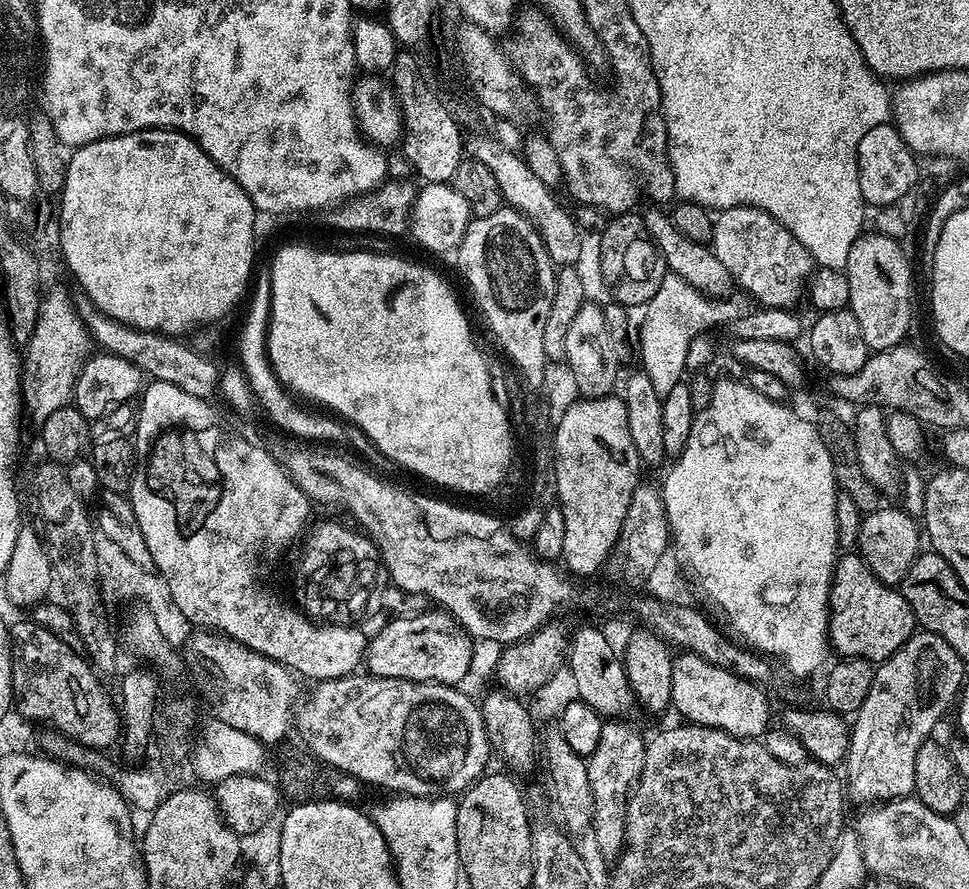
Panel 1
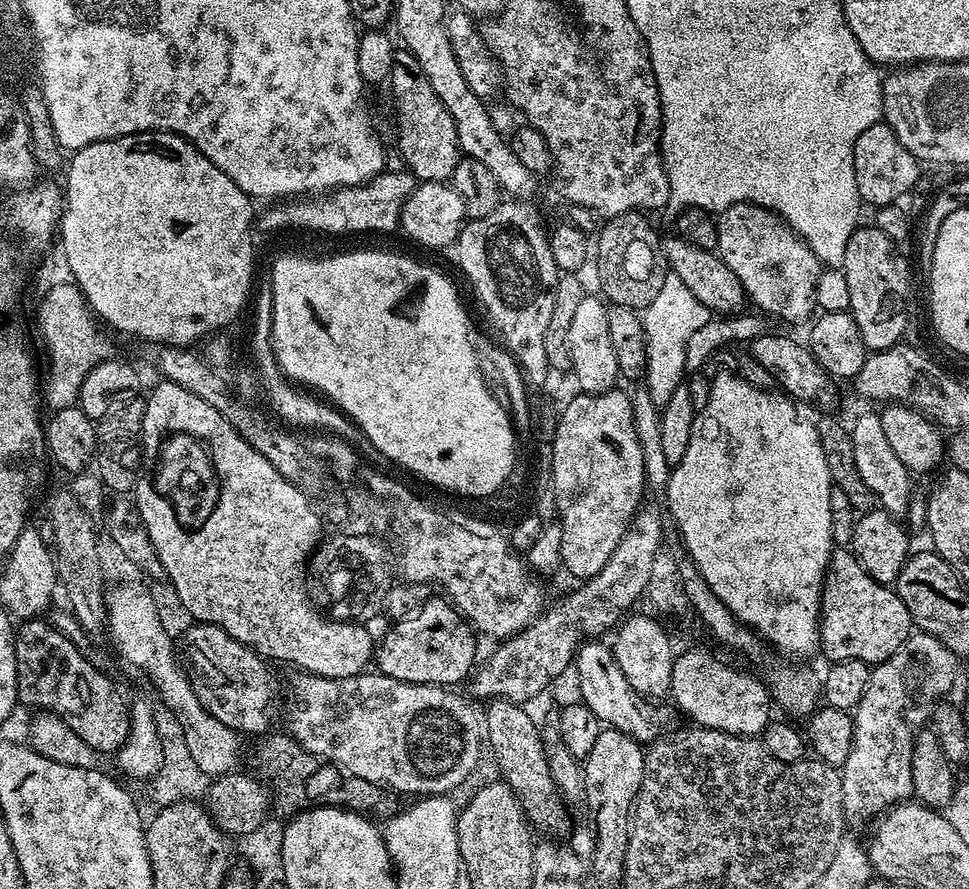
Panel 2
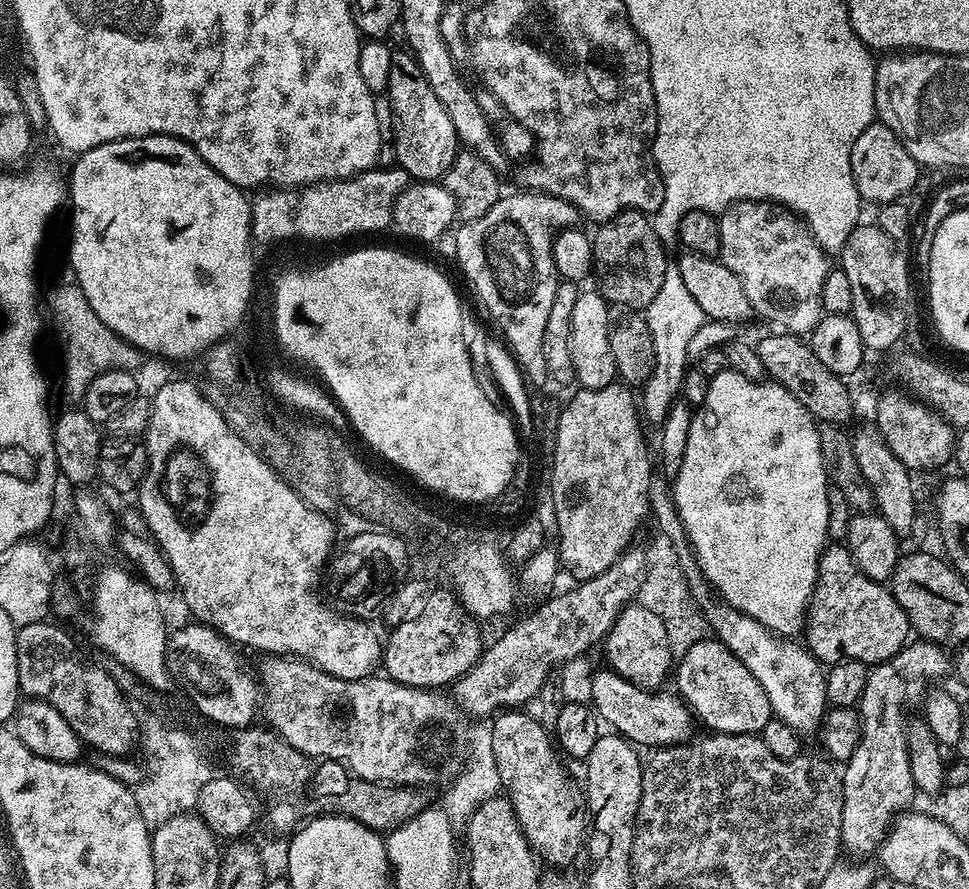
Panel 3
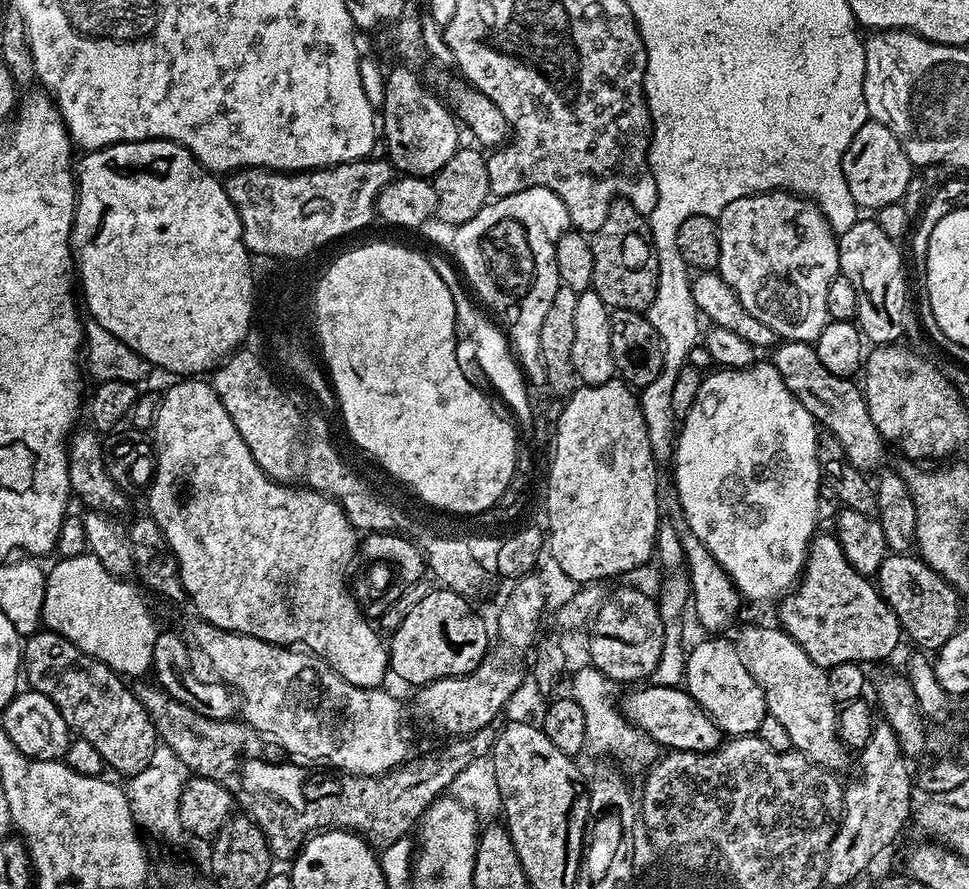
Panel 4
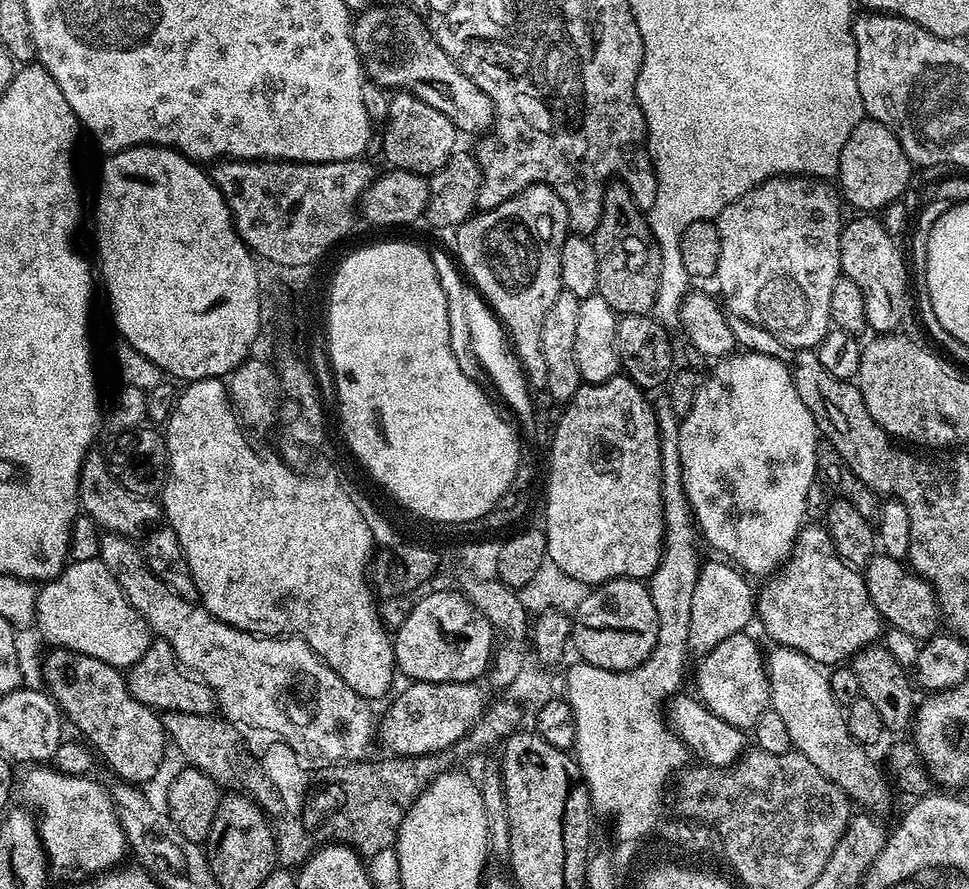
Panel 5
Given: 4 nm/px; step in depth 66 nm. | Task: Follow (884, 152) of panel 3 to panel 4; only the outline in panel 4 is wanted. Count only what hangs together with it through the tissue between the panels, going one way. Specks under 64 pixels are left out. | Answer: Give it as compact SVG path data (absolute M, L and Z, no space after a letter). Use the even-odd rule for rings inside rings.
M869 119L854 134L850 146L844 155L844 177L846 186L850 186L850 194L854 198L857 209L875 210L887 204L901 203L912 184L914 165L911 158L902 150L898 138L882 122Z

